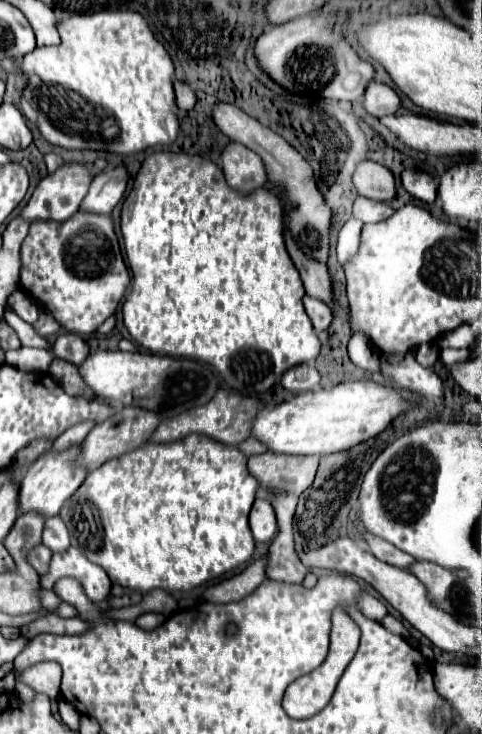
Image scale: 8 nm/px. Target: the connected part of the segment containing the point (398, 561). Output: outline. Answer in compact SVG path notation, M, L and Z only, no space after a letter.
M361 527L361 531L363 531L363 537L365 537L365 541L367 541L369 551L371 551L377 559L381 559L381 561L385 561L385 563L389 563L389 565L401 567L401 569L409 569L409 567L415 563L415 559L413 559L411 555L399 551L399 549L393 547L391 543L385 543L383 539L367 533L363 527Z

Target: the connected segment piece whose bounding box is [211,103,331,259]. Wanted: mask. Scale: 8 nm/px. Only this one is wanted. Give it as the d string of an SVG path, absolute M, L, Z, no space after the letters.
M217 103L211 109L211 117L215 121L215 125L219 127L219 131L223 131L231 141L243 143L245 147L249 147L251 151L255 151L267 169L267 177L273 179L273 183L283 183L283 187L287 189L287 199L291 199L291 203L297 203L297 209L289 213L289 227L293 237L301 237L301 235L309 235L315 233L317 241L319 241L319 249L309 249L309 253L313 253L315 257L323 259L327 253L327 245L329 245L329 223L331 223L331 209L325 205L323 195L317 191L315 179L313 179L313 171L309 167L309 163L277 133L273 133L269 127L261 125L257 119L249 117L247 113L243 113L239 107L229 105L229 103Z

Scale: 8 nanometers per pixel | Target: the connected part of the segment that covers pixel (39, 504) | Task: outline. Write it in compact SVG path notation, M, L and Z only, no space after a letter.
M79 445L63 451L63 453L49 453L49 455L43 455L41 459L37 459L29 471L25 473L23 481L21 481L21 487L19 487L19 499L17 499L17 505L19 505L19 513L25 515L25 513L39 513L43 517L53 517L53 515L59 515L63 503L67 503L67 499L71 499L71 495L81 487L87 471L83 469L77 469L73 467L73 461L75 455L79 455Z

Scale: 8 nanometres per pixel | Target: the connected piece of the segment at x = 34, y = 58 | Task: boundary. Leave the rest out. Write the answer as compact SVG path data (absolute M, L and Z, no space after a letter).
M99 11L87 17L71 17L59 23L59 35L59 47L37 47L21 59L21 69L29 75L23 99L35 109L39 131L49 143L63 149L135 155L149 147L171 145L177 139L179 121L173 113L173 63L139 13Z

